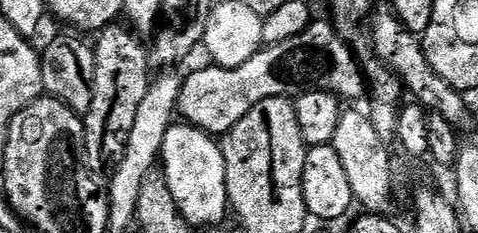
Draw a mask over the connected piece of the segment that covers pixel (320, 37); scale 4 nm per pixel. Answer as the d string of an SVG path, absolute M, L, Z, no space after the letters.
M312 20L311 25L301 35L294 39L285 39L285 43L268 45L259 50L249 63L241 63L236 69L226 69L220 65L212 64L211 69L199 69L196 73L186 74L183 77L183 86L179 96L178 116L188 125L196 125L198 129L212 135L226 135L257 103L274 97L291 97L304 90L320 89L326 93L332 93L334 97L347 103L355 103L359 96L367 93L367 79L364 66L354 49L340 37L330 20Z

